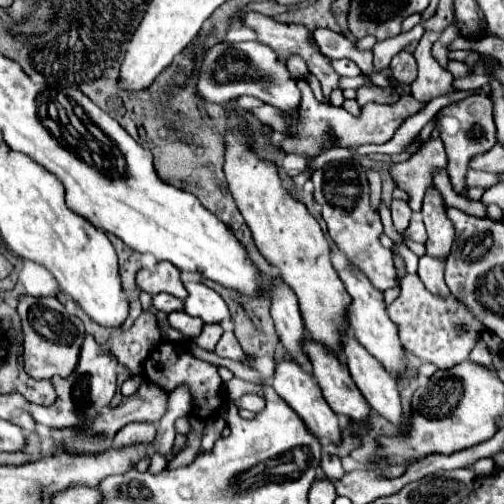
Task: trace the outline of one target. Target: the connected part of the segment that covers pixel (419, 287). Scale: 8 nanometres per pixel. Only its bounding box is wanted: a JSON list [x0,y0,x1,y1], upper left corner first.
[388,274,486,370]

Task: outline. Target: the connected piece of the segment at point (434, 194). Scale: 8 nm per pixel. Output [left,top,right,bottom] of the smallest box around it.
[422,186,454,258]

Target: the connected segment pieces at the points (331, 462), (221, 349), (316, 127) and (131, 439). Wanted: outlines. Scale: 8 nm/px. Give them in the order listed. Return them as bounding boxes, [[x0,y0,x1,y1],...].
[[320,454,344,478],[216,332,246,362],[280,80,426,156],[112,422,156,448]]

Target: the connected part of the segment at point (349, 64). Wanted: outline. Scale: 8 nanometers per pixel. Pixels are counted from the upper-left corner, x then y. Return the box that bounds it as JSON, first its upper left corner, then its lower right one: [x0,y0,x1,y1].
[332,60,360,76]

